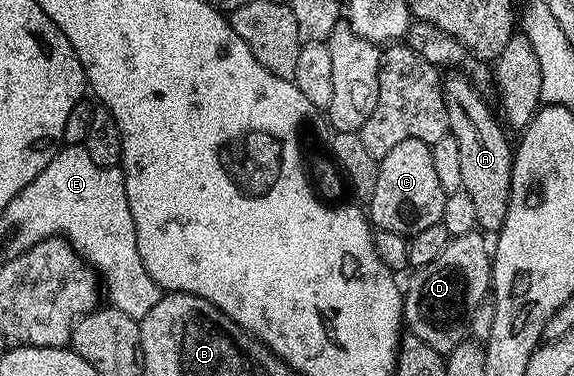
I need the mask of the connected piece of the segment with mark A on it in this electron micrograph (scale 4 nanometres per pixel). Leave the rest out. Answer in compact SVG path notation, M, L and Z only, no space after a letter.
M447 75L442 81L442 92L446 96L449 135L454 136L456 146L460 146L462 191L468 194L468 198L472 198L478 228L486 234L497 234L504 226L514 165L512 144L506 141L507 129L500 123L495 109L486 105L485 98L478 93L477 86L468 77Z

